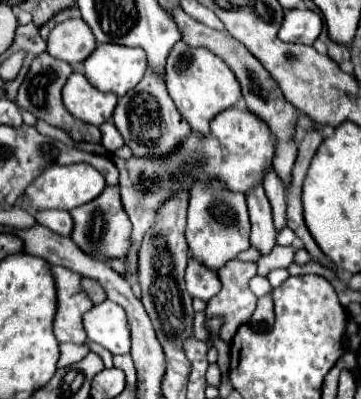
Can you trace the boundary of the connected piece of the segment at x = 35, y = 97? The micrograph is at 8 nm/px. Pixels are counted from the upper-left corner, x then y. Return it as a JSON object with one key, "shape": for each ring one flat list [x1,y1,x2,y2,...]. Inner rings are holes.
{"shape":[[43,52,39,54,31,68,29,68,29,74,27,74,27,80,23,80,23,84,19,86,19,94,17,94,17,104,31,112,33,116,37,116,39,120,45,120,47,124,51,126,57,126,57,128,63,128,71,138,75,140,81,140,81,142,95,142,99,144,101,142,101,134,99,134,99,128,87,124,87,122,81,122,77,118,73,118,65,108,63,108,63,102,61,102,61,88,63,84,67,82,69,74,71,74,71,66,59,58,53,58,49,52]]}

